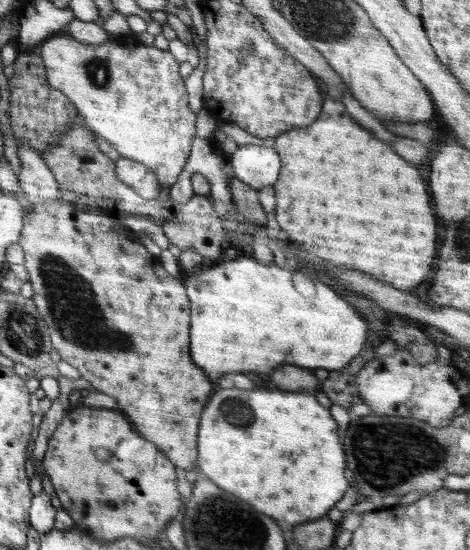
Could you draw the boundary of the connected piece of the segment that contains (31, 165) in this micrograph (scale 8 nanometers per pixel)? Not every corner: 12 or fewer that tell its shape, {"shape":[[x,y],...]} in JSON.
{"shape":[[17,148],[17,179],[32,206],[62,201],[39,152]]}

